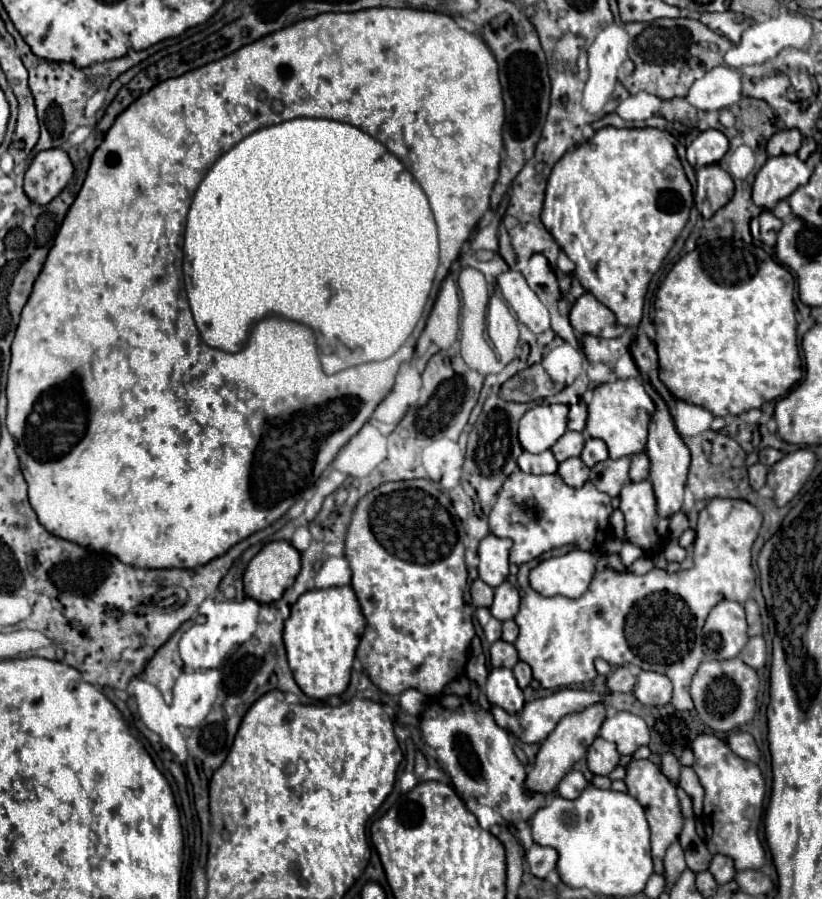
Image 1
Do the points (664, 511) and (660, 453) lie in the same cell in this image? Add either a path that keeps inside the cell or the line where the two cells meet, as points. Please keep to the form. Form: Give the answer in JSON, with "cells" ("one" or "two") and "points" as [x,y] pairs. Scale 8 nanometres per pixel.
{"cells":"one","points":[[664,482]]}

